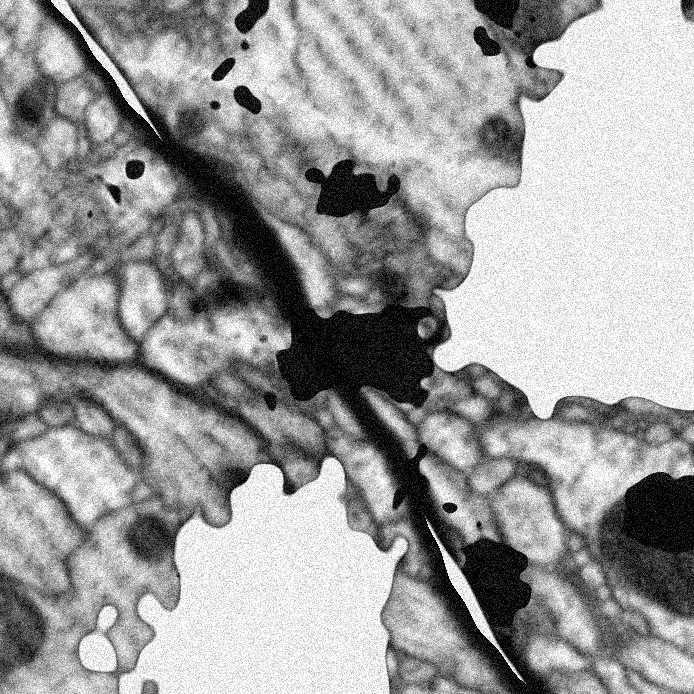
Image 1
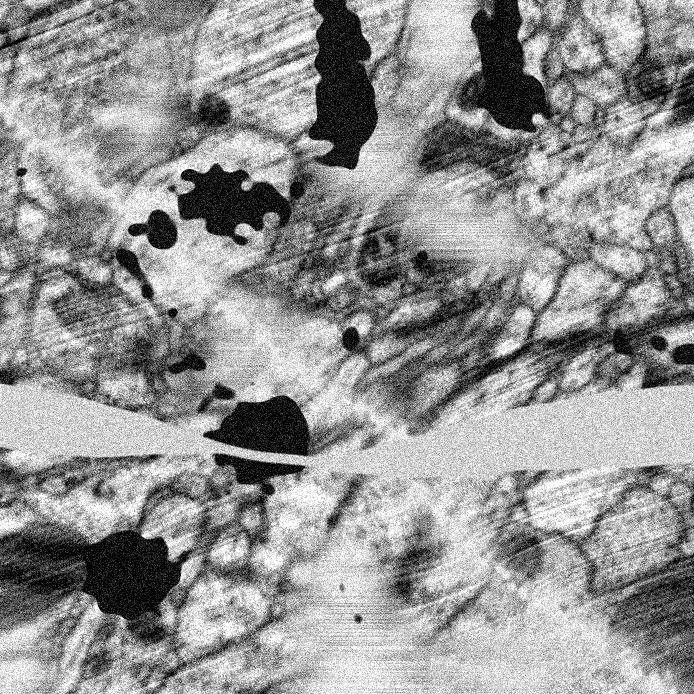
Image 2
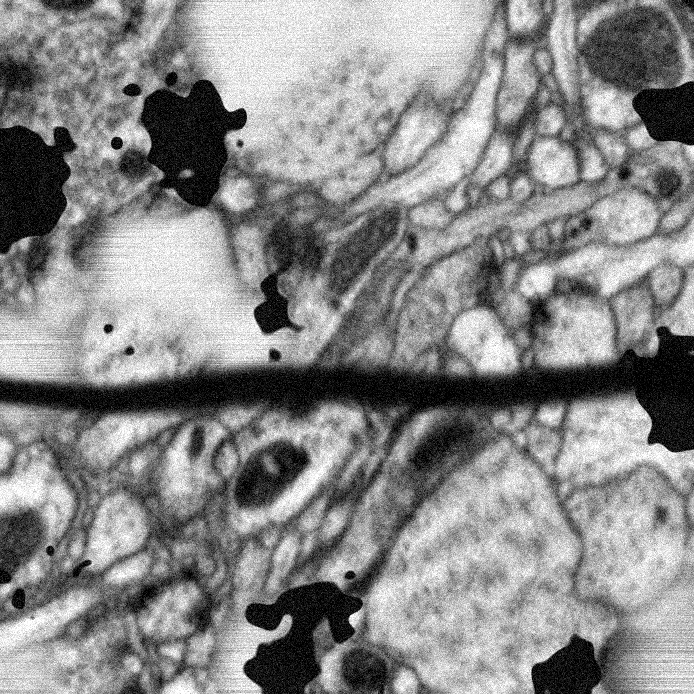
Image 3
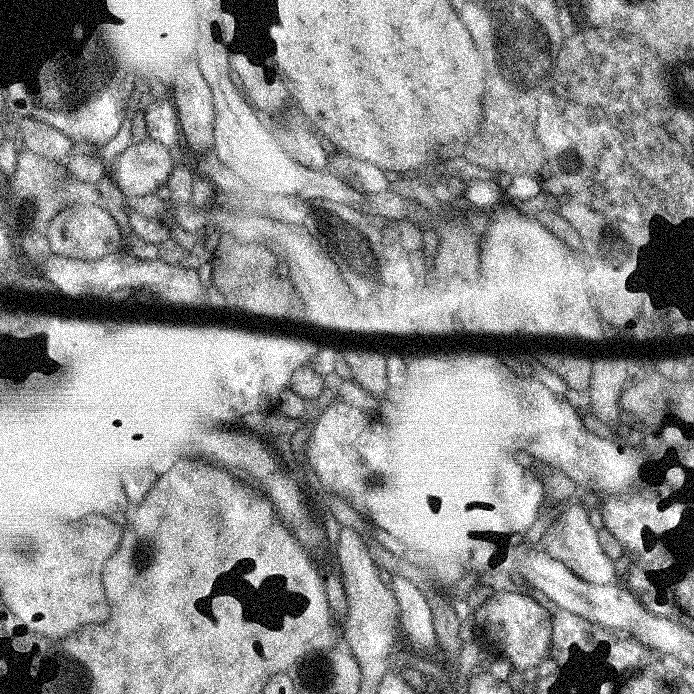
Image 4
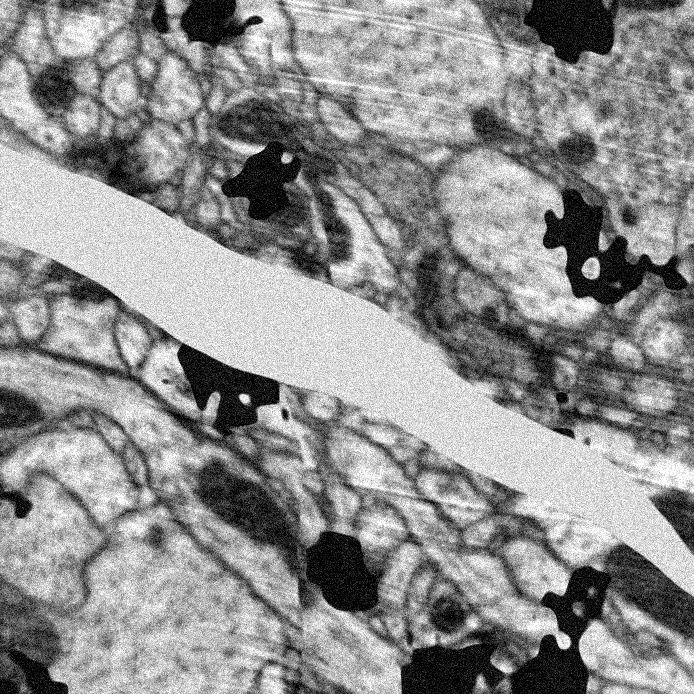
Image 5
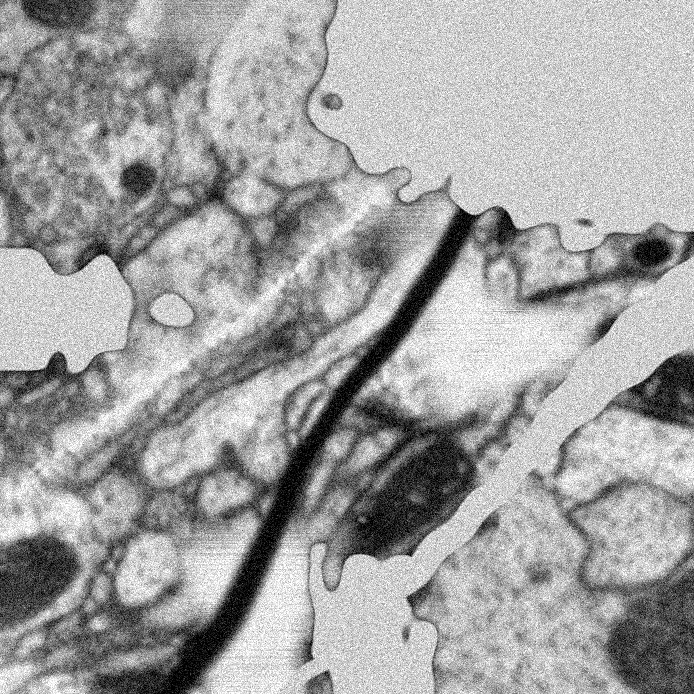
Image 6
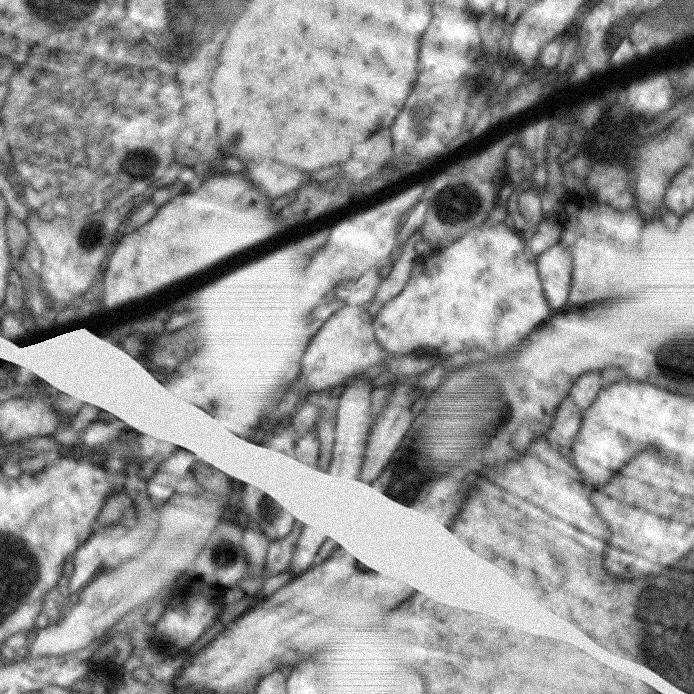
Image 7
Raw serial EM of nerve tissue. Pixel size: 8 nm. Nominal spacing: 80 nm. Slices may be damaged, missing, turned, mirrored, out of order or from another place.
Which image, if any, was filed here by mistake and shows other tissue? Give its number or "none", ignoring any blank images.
none

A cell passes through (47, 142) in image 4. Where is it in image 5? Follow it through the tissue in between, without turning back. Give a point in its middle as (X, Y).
(84, 74)

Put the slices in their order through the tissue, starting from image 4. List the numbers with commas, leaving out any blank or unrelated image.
4, 3, 6, 7, 5, 1, 2

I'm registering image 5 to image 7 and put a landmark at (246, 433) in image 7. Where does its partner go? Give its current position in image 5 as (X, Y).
(446, 532)

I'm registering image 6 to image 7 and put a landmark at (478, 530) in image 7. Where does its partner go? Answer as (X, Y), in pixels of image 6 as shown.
(464, 605)

